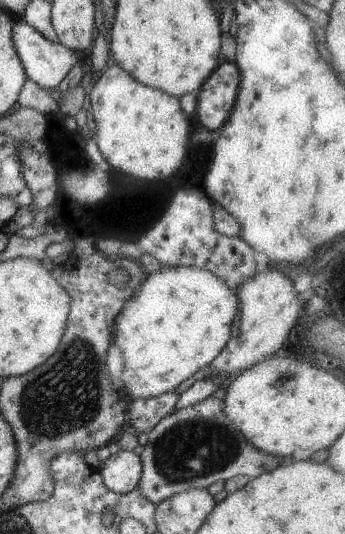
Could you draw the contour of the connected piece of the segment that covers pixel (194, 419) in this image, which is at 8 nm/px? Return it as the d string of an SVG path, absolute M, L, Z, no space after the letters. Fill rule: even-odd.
M209 395L207 398L165 415L158 420L147 432L146 440L142 441L143 450L139 454L142 462L142 471L137 488L144 499L156 505L160 500L178 492L192 488L207 488L217 480L226 481L234 476L249 476L249 479L270 471L280 464L280 460L273 455L257 450L251 446L240 430L224 415L223 401Z

